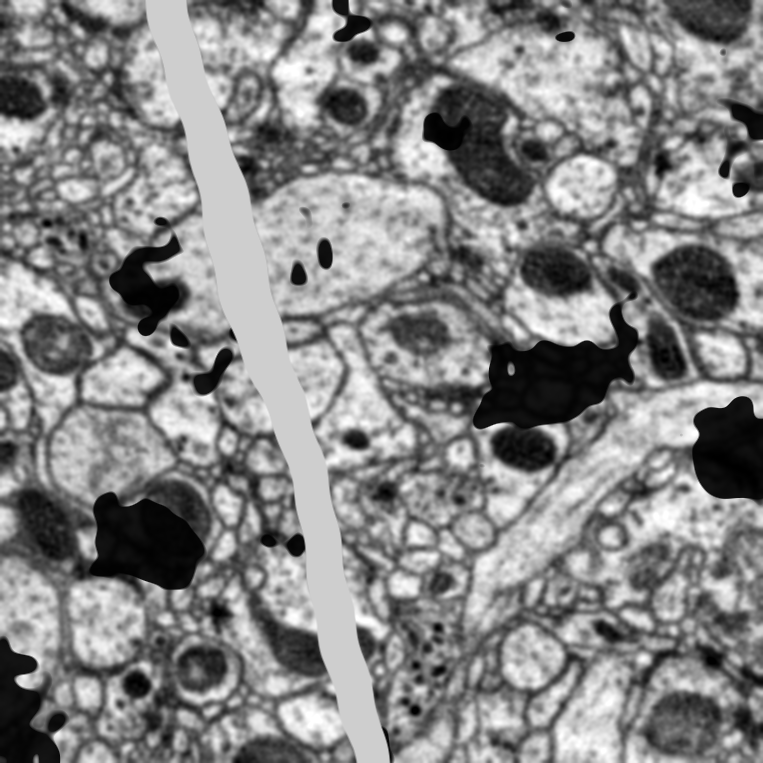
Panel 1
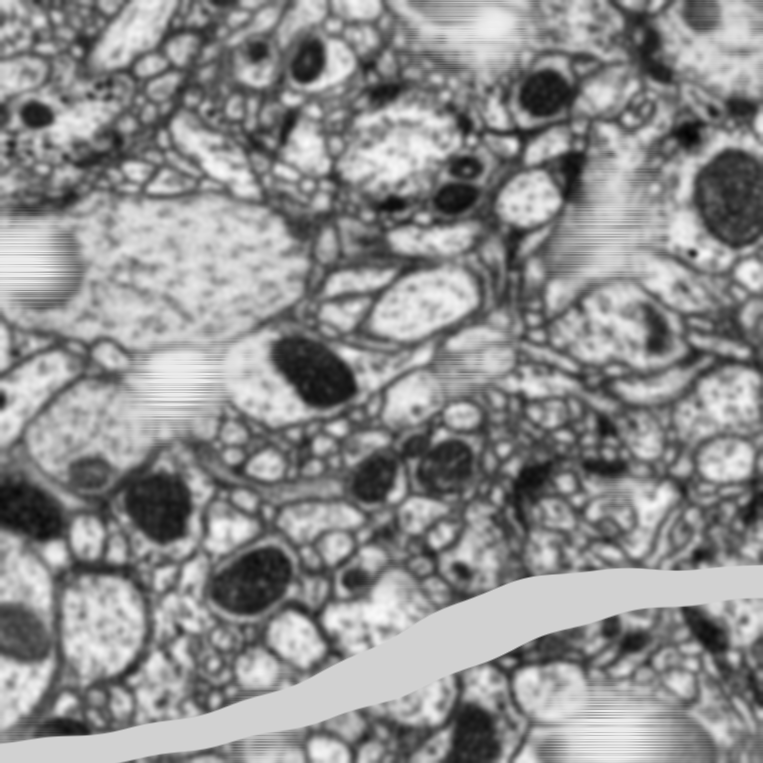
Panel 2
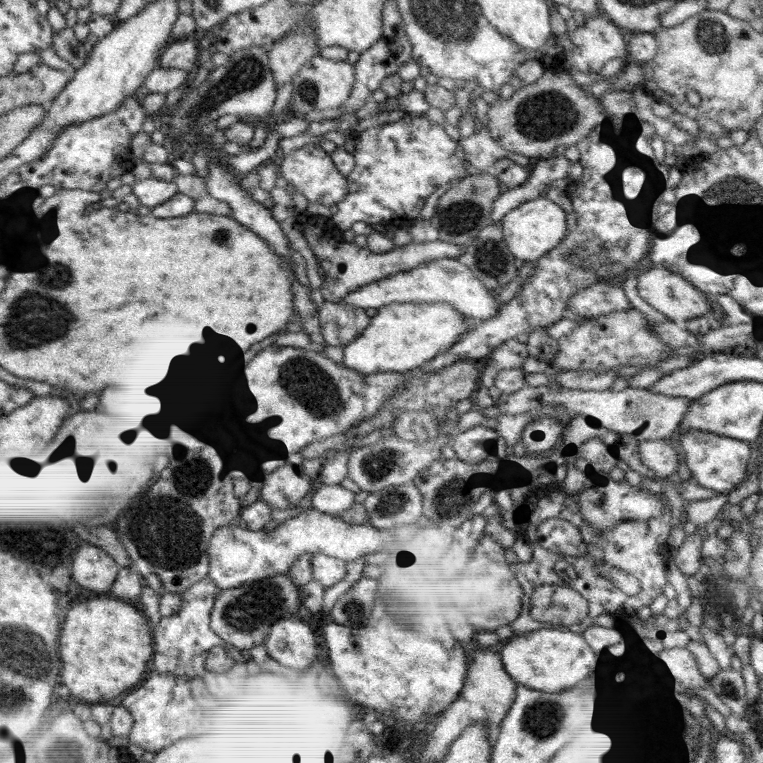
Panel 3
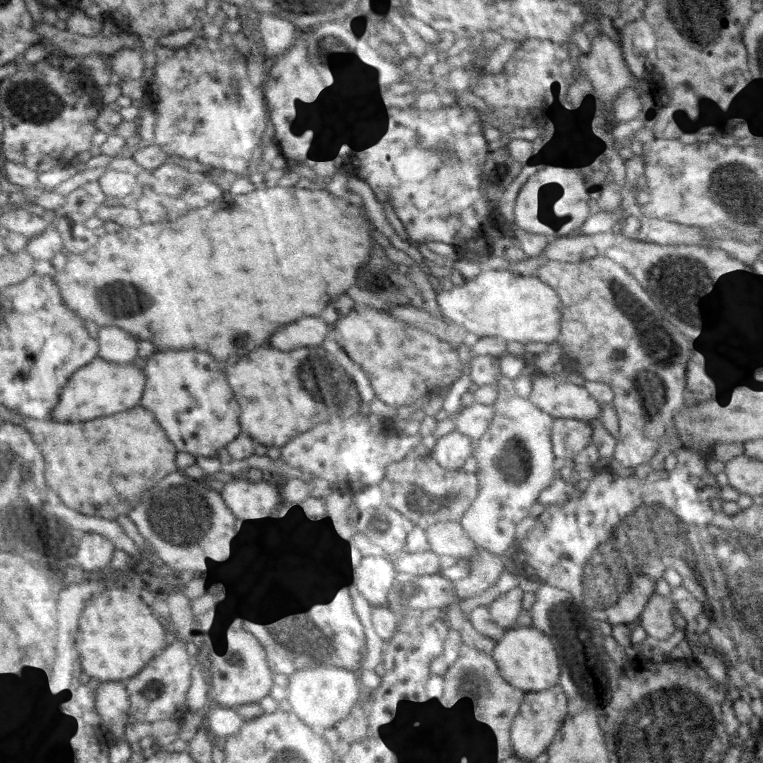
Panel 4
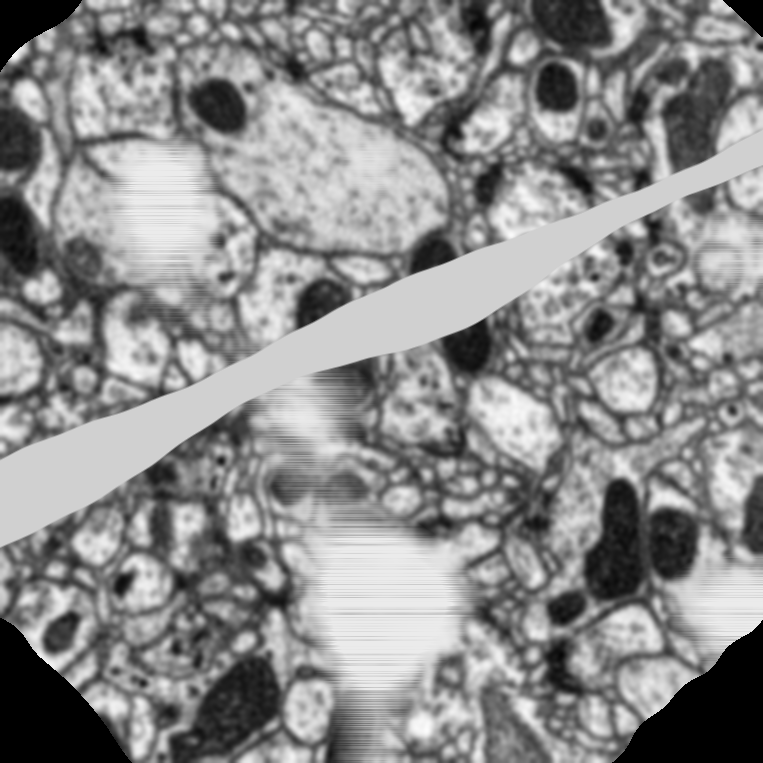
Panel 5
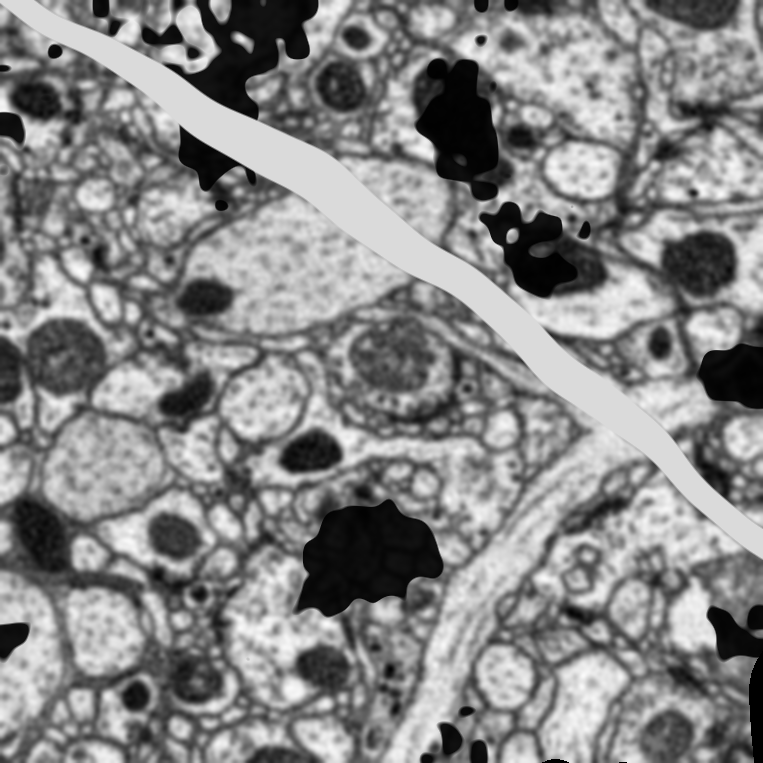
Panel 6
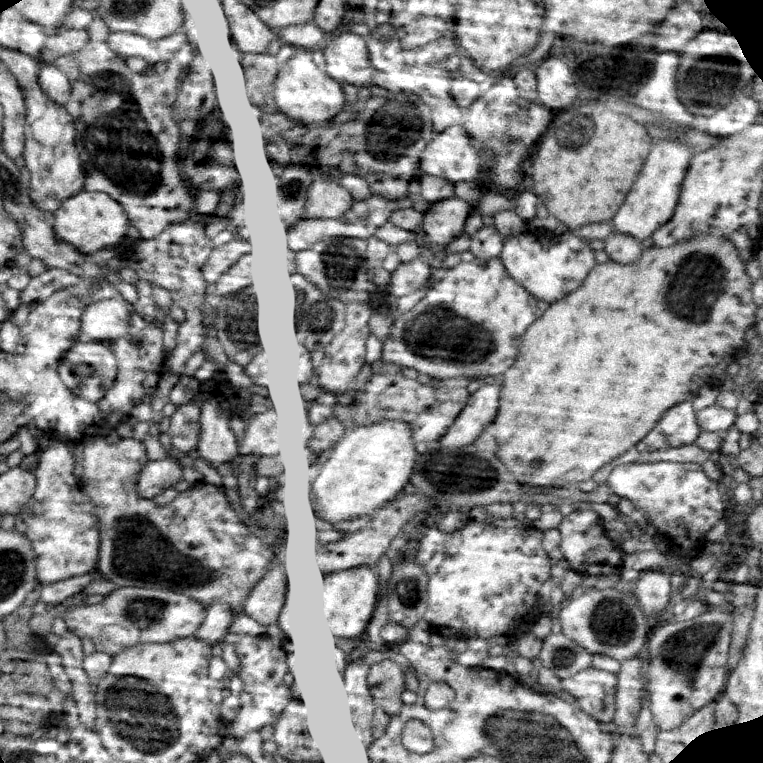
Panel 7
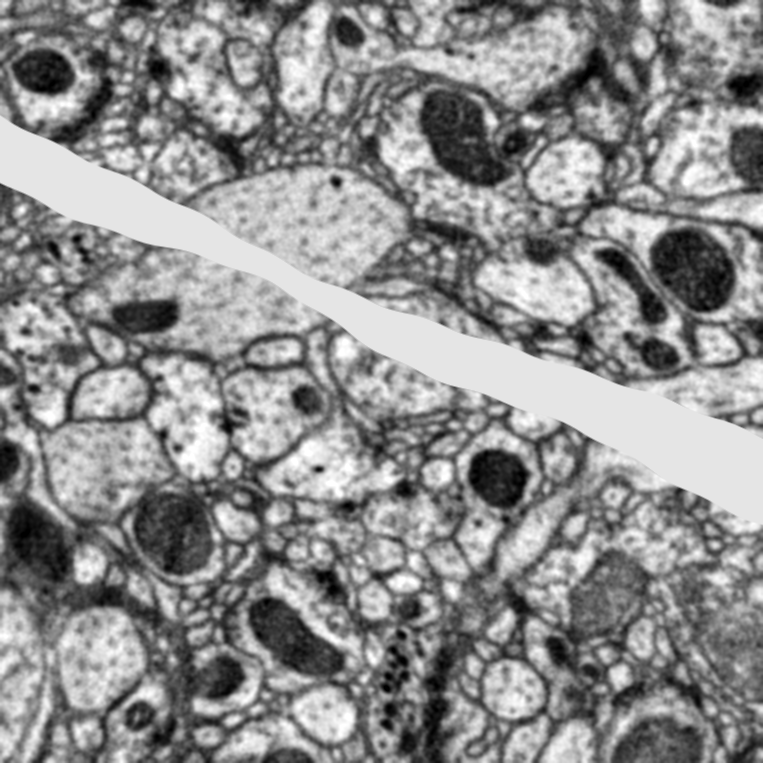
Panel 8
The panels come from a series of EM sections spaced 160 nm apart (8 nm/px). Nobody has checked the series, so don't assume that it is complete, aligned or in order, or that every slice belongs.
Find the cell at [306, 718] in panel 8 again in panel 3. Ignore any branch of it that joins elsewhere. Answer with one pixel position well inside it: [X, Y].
[292, 642]

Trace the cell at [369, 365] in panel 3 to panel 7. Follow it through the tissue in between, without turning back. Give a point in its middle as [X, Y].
[369, 465]

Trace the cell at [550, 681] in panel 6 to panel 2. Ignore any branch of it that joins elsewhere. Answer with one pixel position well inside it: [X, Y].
[545, 760]

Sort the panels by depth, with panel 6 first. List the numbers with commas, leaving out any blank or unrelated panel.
6, 1, 8, 4, 5, 7, 2, 3

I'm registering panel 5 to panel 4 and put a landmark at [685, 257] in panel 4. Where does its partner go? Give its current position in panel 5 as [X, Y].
[696, 515]

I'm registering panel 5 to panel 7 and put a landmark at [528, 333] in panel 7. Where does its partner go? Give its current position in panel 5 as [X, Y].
[291, 248]

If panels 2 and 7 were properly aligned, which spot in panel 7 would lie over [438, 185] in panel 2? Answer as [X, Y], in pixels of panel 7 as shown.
[430, 560]

